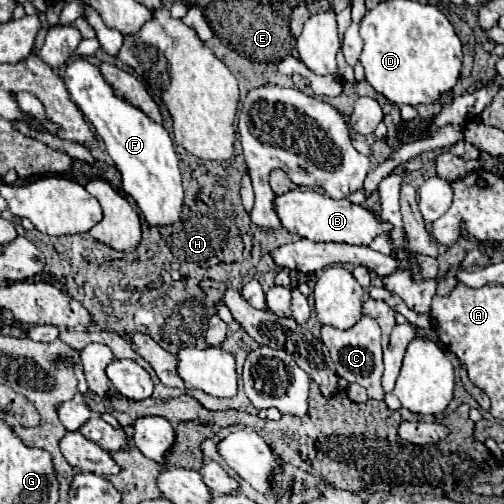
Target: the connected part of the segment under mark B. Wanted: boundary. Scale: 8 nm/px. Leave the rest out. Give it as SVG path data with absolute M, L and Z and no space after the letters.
M314 190L286 192L282 196L276 196L274 204L282 226L312 242L344 242L368 246L376 236L386 236L388 228L392 228L392 224L384 224L378 214L360 204L352 204L350 200L332 200L330 196L318 194Z

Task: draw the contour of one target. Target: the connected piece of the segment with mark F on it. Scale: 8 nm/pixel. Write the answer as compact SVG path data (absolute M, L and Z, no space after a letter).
M72 58L66 64L62 80L70 94L70 100L84 114L84 118L92 122L96 134L104 140L110 158L122 174L124 192L136 200L146 222L150 226L174 224L182 212L184 192L178 158L168 130L162 124L150 120L134 104L128 104L128 100L116 96L114 88L104 80L98 66L88 58Z

